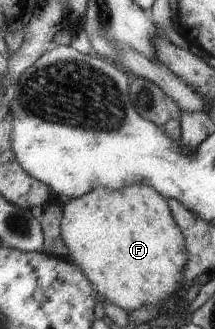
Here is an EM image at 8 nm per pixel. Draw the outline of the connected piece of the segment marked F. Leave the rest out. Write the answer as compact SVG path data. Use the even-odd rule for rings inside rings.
M141 183L115 190L95 187L87 194L67 201L62 204L60 220L61 238L68 248L67 258L81 268L99 295L128 312L167 302L181 288L188 262L186 240L173 220L168 201L153 187Z

